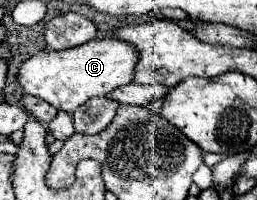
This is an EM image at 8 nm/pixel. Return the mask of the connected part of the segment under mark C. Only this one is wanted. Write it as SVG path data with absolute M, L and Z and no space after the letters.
M117 37L93 39L65 51L39 51L19 69L19 85L25 93L35 95L53 107L73 113L91 97L107 97L117 87L133 83L137 67L137 49Z

